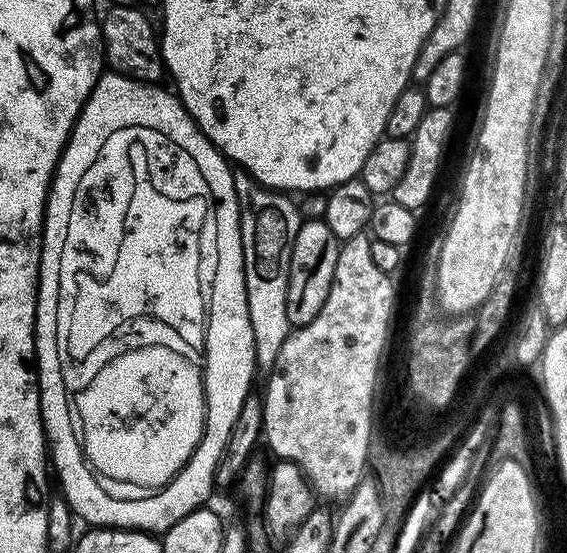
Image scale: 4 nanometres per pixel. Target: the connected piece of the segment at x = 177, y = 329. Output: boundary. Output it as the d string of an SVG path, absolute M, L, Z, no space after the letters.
M115 71L101 72L94 91L89 95L84 109L80 113L78 124L72 129L72 136L64 147L64 154L56 164L56 175L52 178L52 188L48 190L48 208L44 211L44 236L40 247L40 293L36 296L36 363L40 383L40 414L44 416L44 432L50 442L50 465L54 477L60 480L59 492L68 501L68 508L77 518L80 517L92 527L110 529L137 529L140 533L163 535L178 523L178 519L186 519L196 509L205 508L216 489L216 472L222 459L222 451L226 451L226 439L230 439L230 430L242 411L242 403L246 403L249 393L253 392L252 376L258 370L255 357L254 330L247 313L246 279L244 278L243 245L240 238L239 203L235 195L233 170L220 150L214 148L204 138L200 128L192 122L192 117L184 110L175 92L159 89L156 83L132 81Z

